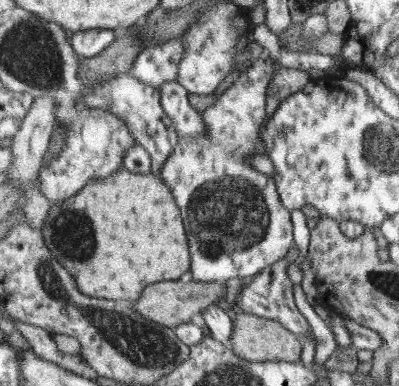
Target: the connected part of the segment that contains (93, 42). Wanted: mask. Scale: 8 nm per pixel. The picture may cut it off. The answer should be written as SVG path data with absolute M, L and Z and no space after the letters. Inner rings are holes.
M98 29L84 30L71 34L73 47L83 59L94 58L110 48L118 36L117 30Z

